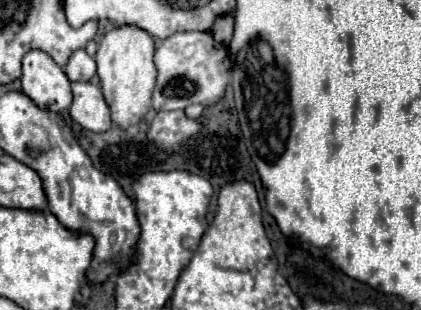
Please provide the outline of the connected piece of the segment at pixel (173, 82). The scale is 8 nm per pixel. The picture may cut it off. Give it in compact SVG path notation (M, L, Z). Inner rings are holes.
M178 32L168 36L156 46L154 64L158 68L158 80L152 94L156 110L184 110L190 104L216 104L230 80L228 48L212 38L210 32Z

